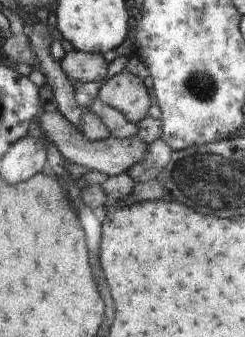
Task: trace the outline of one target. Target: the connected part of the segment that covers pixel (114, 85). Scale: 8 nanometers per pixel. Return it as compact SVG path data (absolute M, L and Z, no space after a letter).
M125 70L101 84L98 98L116 108L133 124L141 123L150 108L150 96L144 82Z

